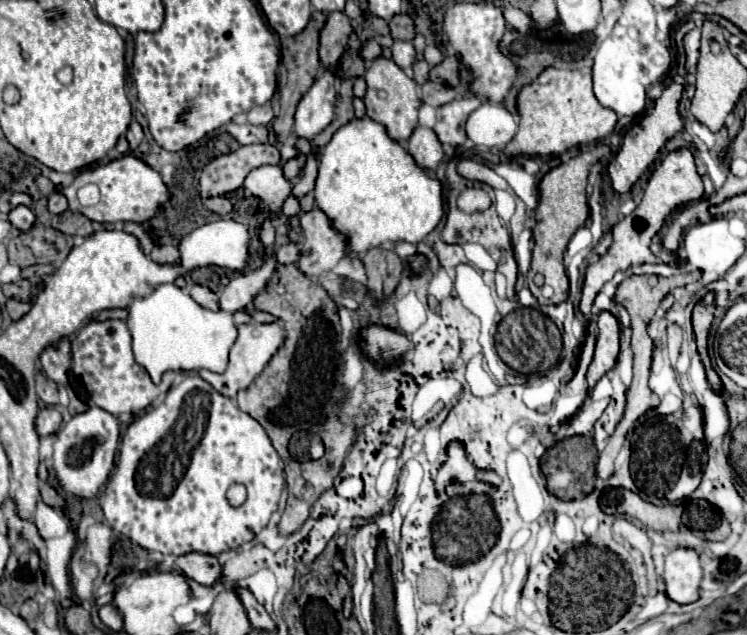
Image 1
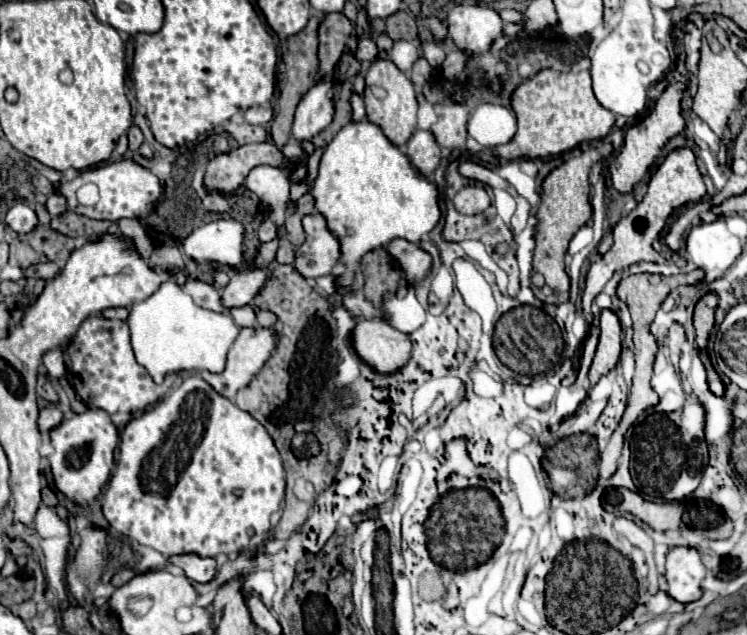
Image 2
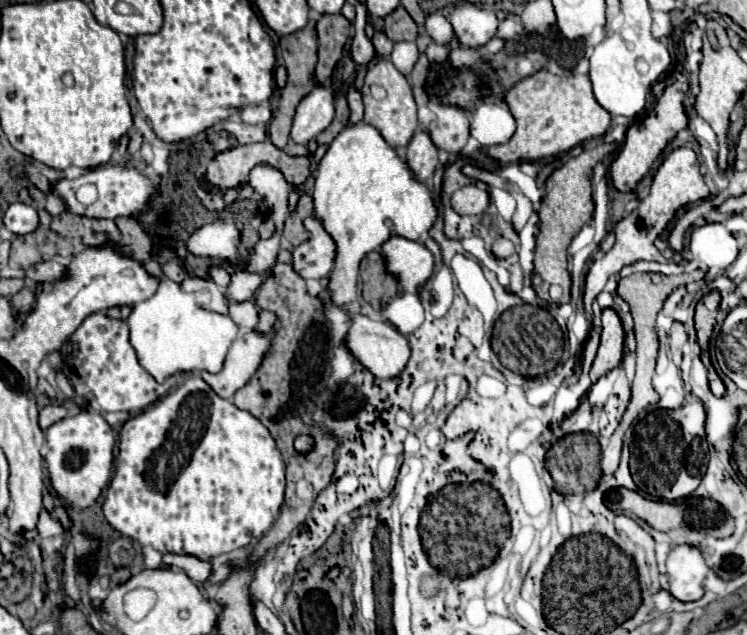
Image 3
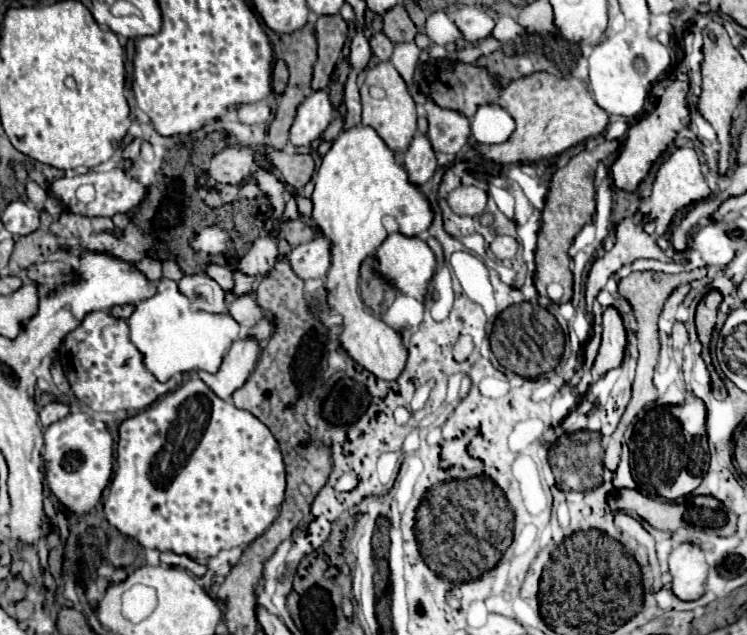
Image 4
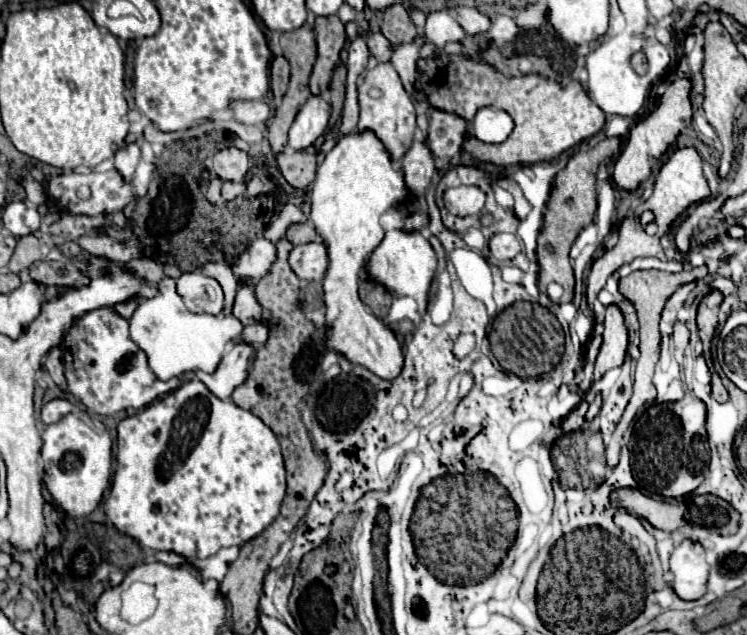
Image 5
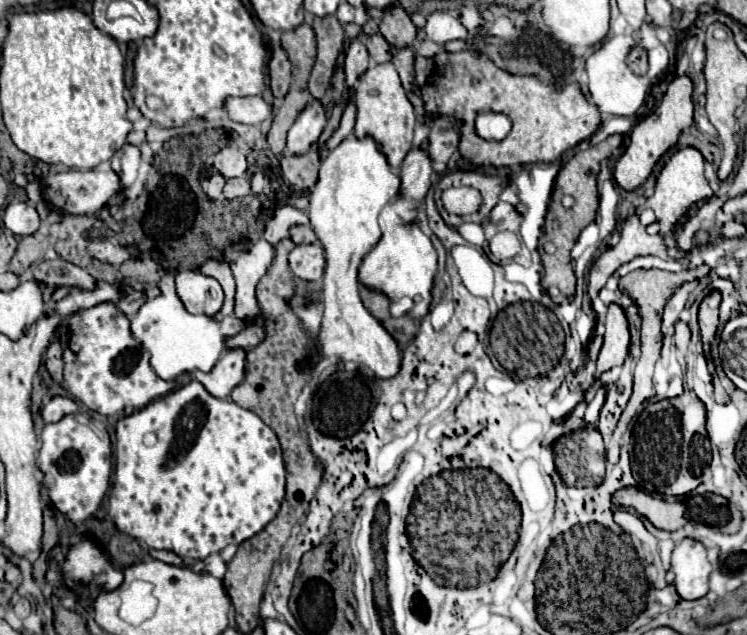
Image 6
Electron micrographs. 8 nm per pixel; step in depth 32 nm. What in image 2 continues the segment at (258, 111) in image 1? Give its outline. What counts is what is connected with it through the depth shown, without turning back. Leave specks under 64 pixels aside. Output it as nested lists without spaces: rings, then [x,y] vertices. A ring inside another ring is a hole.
[[[270,104],[252,106],[244,112],[244,120],[248,124],[268,124],[272,120],[272,106]]]

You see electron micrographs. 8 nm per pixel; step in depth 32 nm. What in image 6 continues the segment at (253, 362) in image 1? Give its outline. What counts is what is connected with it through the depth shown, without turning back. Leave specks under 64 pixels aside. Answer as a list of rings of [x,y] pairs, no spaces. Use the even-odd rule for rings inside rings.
[[[228,350],[220,356],[214,364],[212,372],[194,372],[194,378],[204,384],[204,388],[216,396],[226,398],[242,380],[244,380],[244,366],[246,366],[246,350]]]

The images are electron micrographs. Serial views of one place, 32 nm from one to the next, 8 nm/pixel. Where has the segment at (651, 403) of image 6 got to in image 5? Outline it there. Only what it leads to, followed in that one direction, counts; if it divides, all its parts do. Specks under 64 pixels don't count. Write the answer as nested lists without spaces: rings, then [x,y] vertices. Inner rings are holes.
[[[692,392],[678,402],[650,404],[632,424],[628,438],[630,472],[636,476],[636,488],[648,496],[686,496],[702,484],[704,468],[710,464],[710,446],[706,436],[706,406]]]

